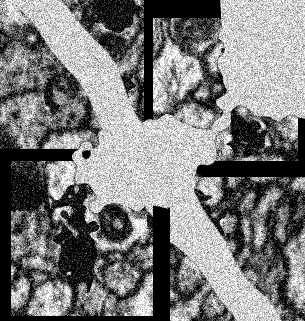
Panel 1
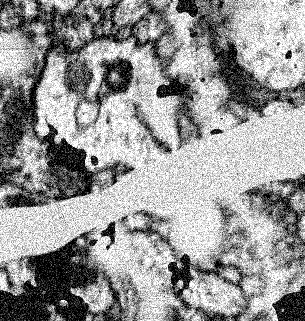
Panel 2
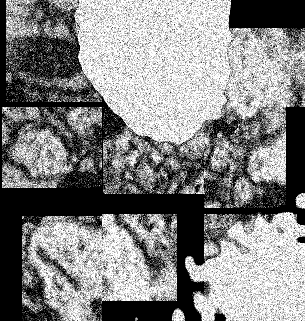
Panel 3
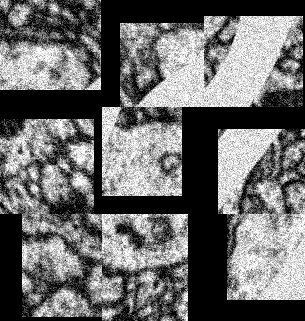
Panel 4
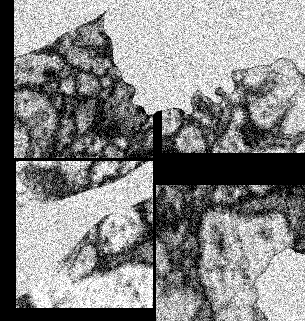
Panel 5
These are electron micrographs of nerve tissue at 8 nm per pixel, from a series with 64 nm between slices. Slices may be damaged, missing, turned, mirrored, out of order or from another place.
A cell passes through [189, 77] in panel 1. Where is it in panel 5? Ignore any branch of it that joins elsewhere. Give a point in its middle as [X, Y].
[120, 227]

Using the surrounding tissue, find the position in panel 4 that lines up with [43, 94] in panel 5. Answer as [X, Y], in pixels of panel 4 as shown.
[48, 294]

